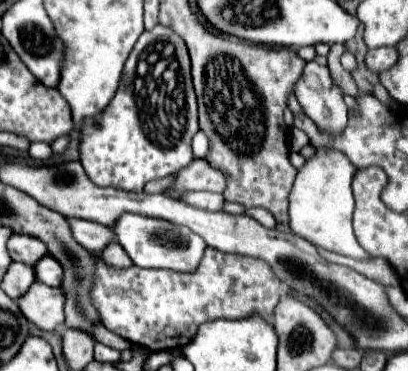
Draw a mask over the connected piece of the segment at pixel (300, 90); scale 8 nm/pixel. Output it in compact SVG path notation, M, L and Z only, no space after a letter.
M308 62L294 92L304 114L318 126L320 132L340 134L346 128L348 106L344 104L344 92L332 80L328 66Z

